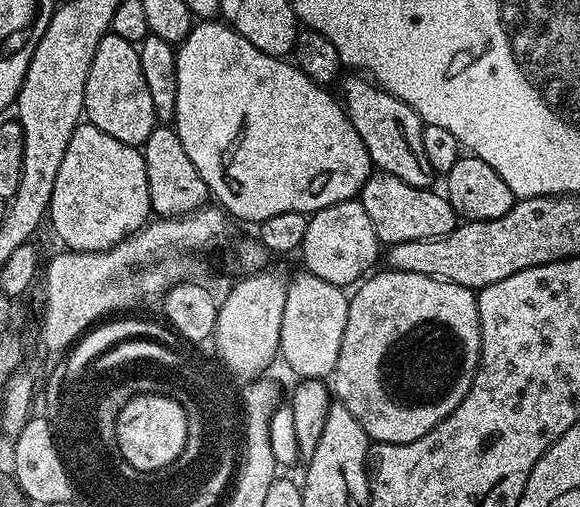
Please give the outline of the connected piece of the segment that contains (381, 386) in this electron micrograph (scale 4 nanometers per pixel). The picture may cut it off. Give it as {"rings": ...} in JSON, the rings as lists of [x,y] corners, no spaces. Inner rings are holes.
{"rings":[[[383,268],[380,274],[374,274],[364,277],[354,287],[355,295],[353,293],[350,295],[347,304],[347,319],[345,320],[345,336],[341,336],[341,352],[337,356],[333,375],[333,394],[338,405],[349,408],[349,412],[353,412],[357,424],[361,424],[361,428],[372,443],[409,444],[413,440],[425,436],[425,432],[429,432],[438,422],[445,420],[449,416],[449,412],[453,412],[453,408],[457,408],[457,404],[461,404],[461,400],[465,400],[465,396],[473,384],[475,373],[479,367],[479,353],[483,347],[481,324],[479,323],[479,299],[476,291],[470,290],[467,286],[447,282],[443,278],[430,278],[427,274],[401,272],[390,268]]]}

